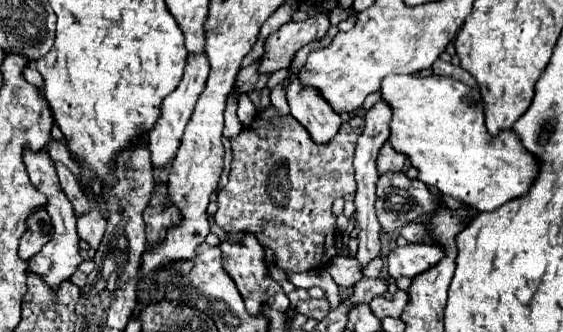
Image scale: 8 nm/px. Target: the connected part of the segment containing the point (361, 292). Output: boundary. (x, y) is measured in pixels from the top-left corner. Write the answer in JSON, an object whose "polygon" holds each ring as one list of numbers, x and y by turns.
{"polygon":[[362,277,358,285,354,287,354,293,350,295,350,301,354,303,368,303,376,295,384,295,388,291,388,279,368,279]]}

